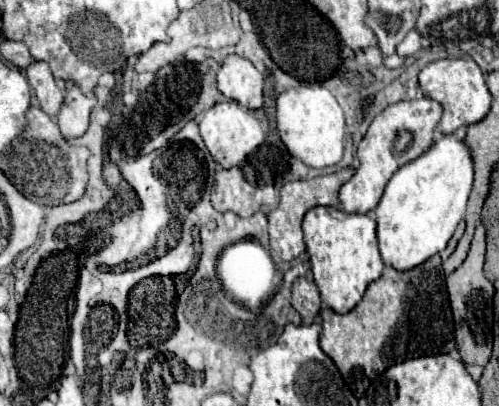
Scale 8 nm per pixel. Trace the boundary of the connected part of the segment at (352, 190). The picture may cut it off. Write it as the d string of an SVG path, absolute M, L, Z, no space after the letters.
M428 97L398 101L388 105L368 127L364 139L358 145L358 161L360 167L356 173L340 187L340 205L346 213L370 213L376 209L386 183L390 177L406 163L414 161L422 153L426 153L434 143L434 129L442 117L442 105Z

